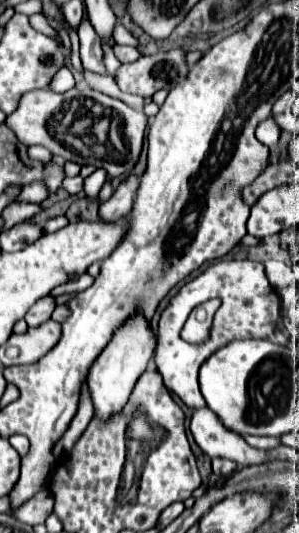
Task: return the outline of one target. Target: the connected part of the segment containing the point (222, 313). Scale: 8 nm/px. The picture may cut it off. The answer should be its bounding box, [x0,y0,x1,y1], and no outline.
[155,259,281,409]

